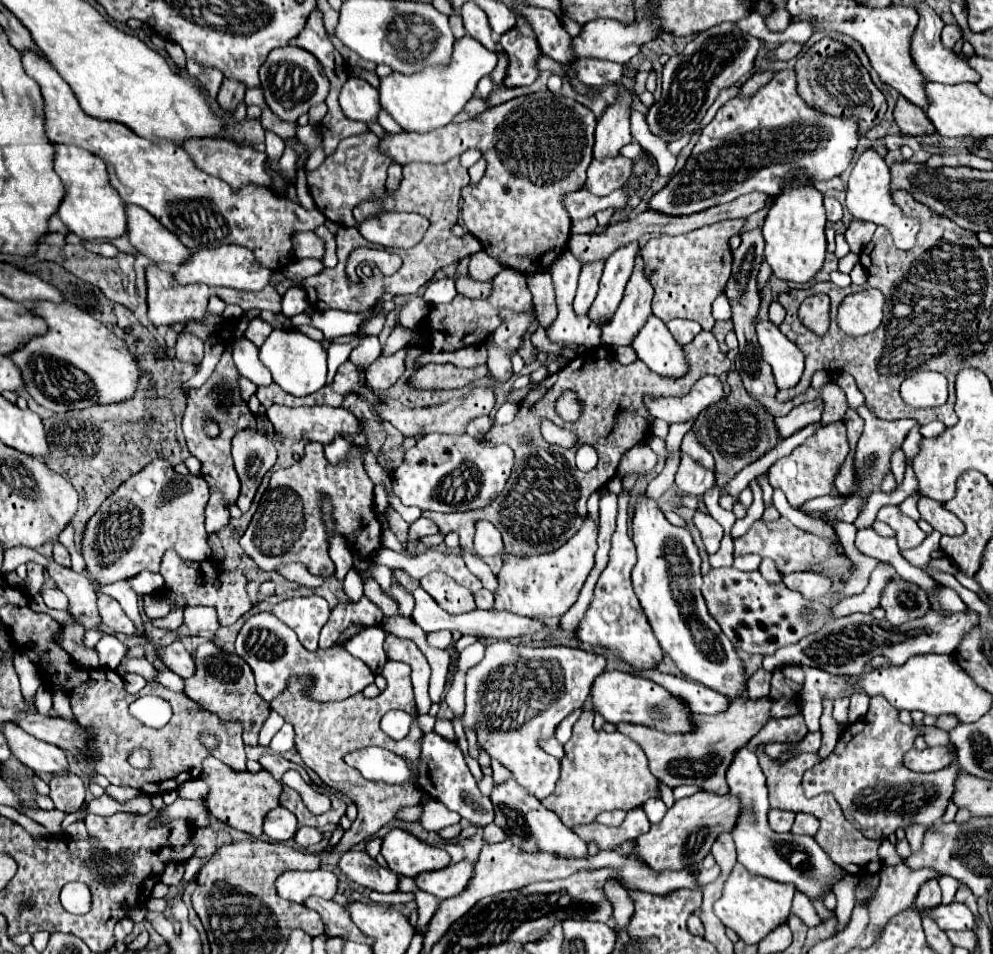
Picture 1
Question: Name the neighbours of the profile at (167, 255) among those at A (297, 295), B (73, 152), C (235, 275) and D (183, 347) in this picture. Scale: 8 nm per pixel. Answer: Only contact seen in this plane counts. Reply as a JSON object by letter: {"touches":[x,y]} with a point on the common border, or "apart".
{"A":"apart","B":{"touches":[126,218]},"C":{"touches":[183,261]},"D":"apart"}

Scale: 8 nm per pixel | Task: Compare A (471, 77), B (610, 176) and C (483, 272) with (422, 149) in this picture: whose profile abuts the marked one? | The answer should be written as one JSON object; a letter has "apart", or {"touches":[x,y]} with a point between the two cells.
{"A":{"touches":[426,132]},"B":{"touches":[586,173]},"C":{"touches":[493,258]}}

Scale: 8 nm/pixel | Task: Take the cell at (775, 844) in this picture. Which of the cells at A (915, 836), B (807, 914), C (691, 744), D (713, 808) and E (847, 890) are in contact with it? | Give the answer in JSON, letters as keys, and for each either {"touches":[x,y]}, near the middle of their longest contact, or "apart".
{"A":"apart","B":{"touches":[804,893]},"C":{"touches":[729,765]},"D":{"touches":[738,808]},"E":{"touches":[838,881]}}

